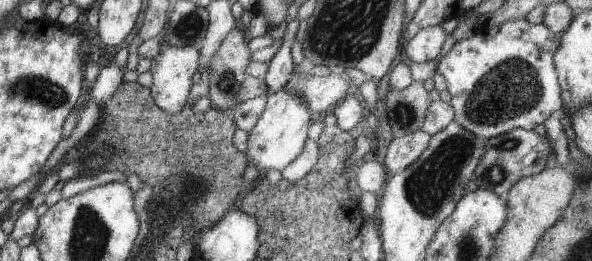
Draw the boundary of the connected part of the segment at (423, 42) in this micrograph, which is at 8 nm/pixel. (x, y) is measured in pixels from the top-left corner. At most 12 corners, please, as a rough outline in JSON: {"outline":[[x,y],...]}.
{"outline":[[426,27],[404,43],[410,62],[436,60],[446,37]]}

